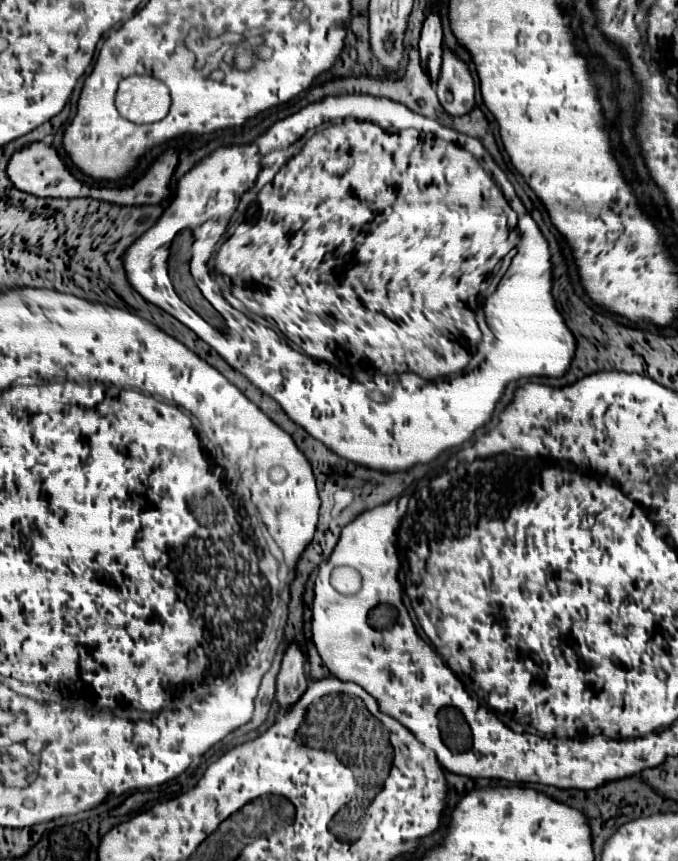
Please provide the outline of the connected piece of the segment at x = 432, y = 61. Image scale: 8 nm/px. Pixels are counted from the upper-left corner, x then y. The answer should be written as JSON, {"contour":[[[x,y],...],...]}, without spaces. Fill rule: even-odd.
{"contour":[[[434,9],[422,27],[422,35],[418,41],[418,53],[420,53],[420,63],[424,63],[428,77],[432,83],[436,83],[436,75],[440,75],[440,59],[442,59],[442,23],[440,15]]]}

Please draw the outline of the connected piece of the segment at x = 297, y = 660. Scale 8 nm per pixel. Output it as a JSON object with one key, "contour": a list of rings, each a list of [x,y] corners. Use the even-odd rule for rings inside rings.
{"contour":[[[288,643],[282,659],[282,669],[278,673],[278,687],[276,687],[276,699],[282,709],[288,709],[294,705],[302,693],[308,687],[306,679],[306,655],[300,649],[298,643]]]}

